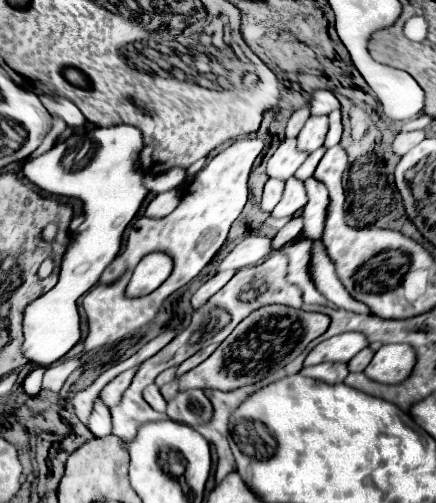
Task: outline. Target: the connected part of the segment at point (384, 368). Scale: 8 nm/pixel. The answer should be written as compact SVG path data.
M384 344L366 366L364 374L382 384L400 384L416 364L414 348L408 344Z

